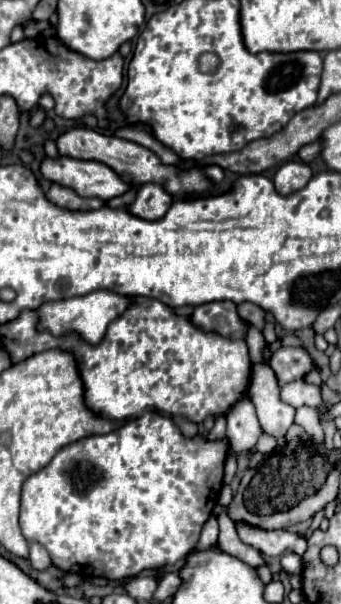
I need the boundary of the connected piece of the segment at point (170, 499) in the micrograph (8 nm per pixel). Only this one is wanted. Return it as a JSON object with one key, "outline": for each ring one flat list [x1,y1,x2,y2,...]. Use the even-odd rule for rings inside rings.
{"outline":[[143,413,107,435,89,435,65,445,57,455,25,479,21,491,19,525,27,541,39,541,59,569,83,577,121,579,145,569,177,563,191,551,223,485,227,437,209,441,201,435,185,437,161,413]]}

